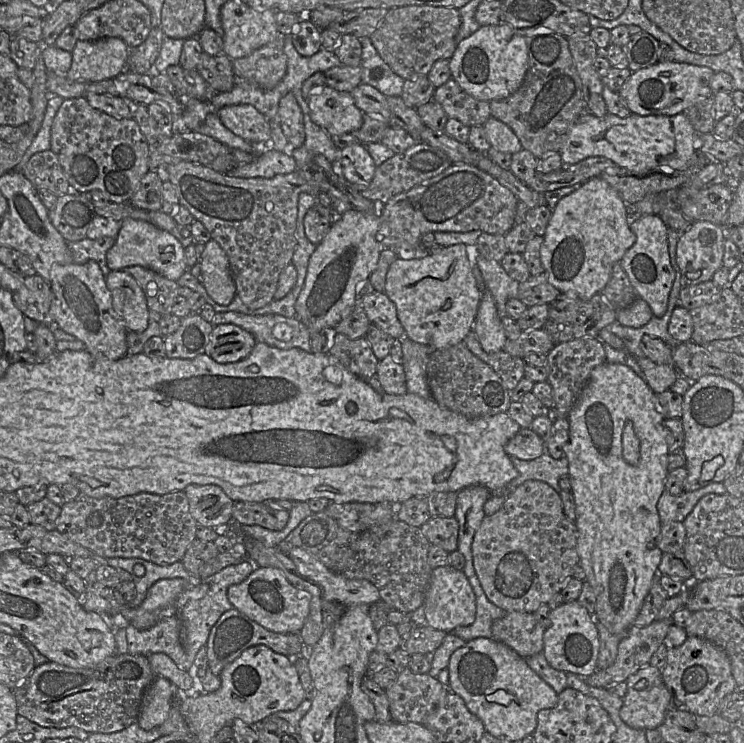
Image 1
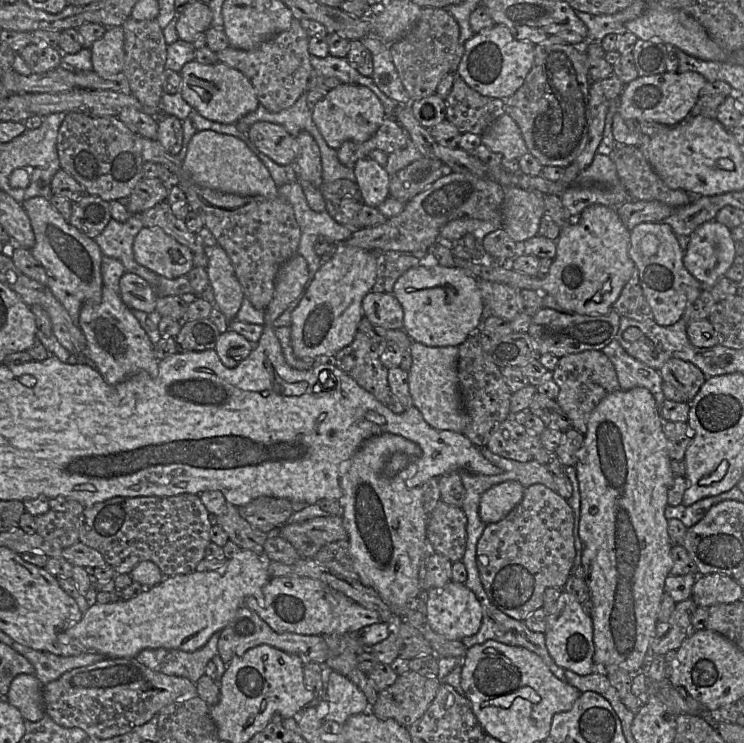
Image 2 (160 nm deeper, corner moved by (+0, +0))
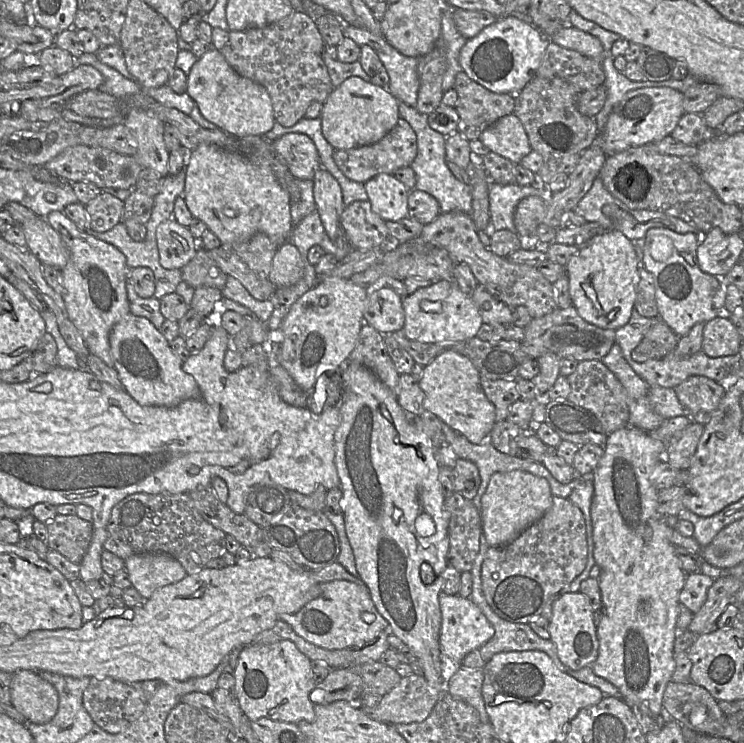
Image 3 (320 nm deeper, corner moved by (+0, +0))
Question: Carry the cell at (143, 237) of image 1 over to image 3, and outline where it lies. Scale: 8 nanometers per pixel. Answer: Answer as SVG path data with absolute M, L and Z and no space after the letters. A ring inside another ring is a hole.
M174 219L160 224L156 230L160 264L168 270L182 269L201 248L188 227Z

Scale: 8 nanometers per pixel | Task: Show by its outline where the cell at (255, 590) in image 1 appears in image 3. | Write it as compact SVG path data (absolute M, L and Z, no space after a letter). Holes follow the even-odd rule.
M346 580L320 583L321 593L294 614L283 614L279 620L289 624L305 640L325 649L341 650L362 647L389 630L388 621L379 613L365 584ZM365 612L376 617L372 623L363 619Z

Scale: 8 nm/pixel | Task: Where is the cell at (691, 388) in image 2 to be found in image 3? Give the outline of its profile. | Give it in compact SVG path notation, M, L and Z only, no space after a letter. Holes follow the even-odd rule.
M691 376L673 388L680 403L690 411L693 422L705 425L719 405L725 388L705 376Z

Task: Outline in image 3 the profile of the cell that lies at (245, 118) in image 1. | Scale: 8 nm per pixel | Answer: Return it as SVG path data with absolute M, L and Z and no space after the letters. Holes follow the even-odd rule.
M287 133L271 145L291 174L300 180L313 180L316 171L322 167L314 142L304 134Z

